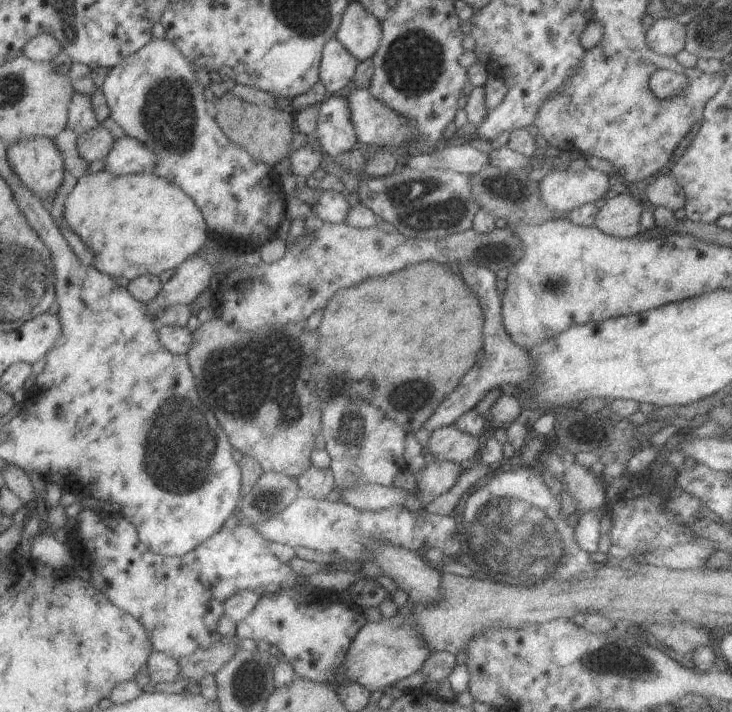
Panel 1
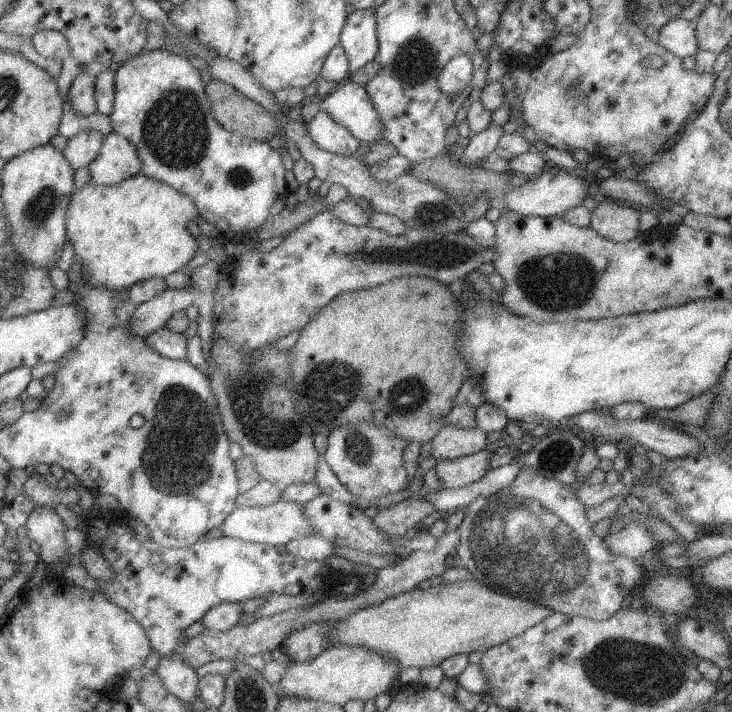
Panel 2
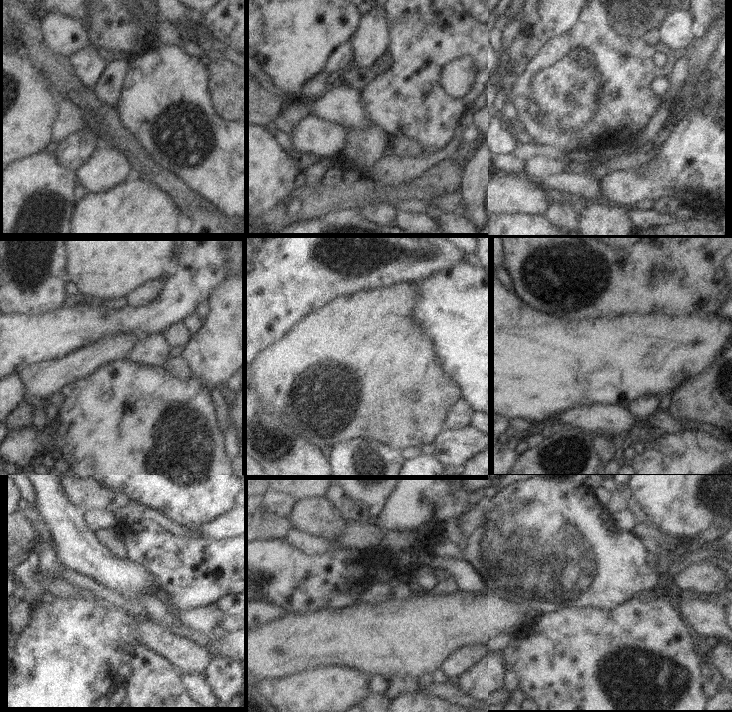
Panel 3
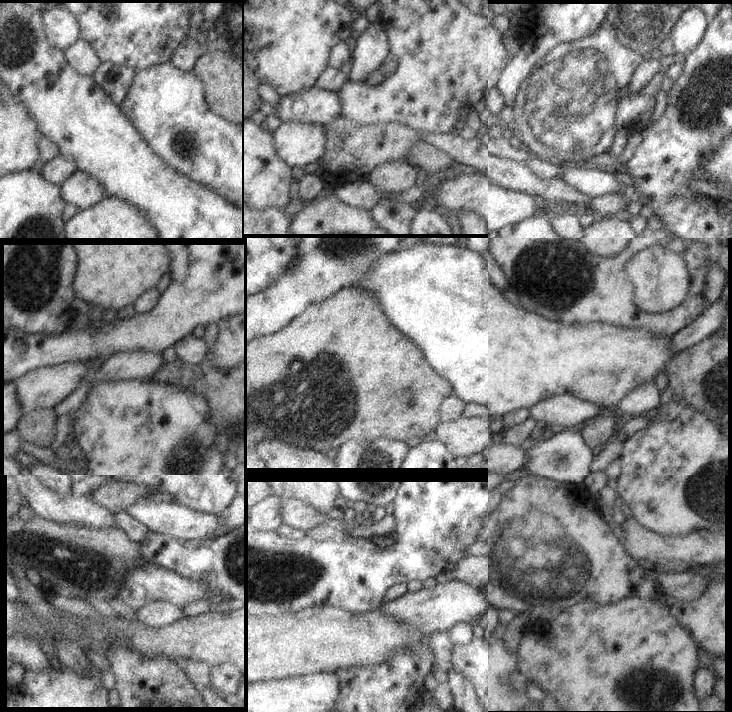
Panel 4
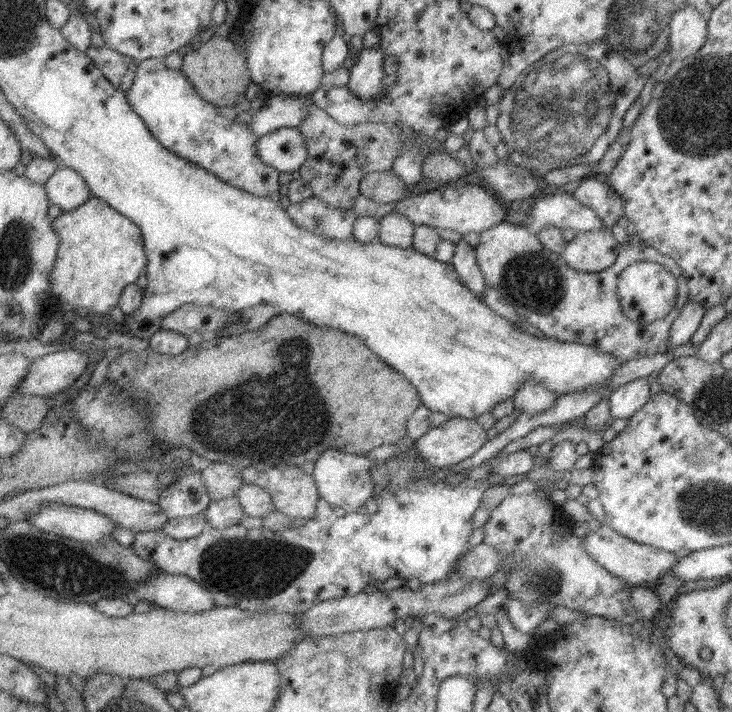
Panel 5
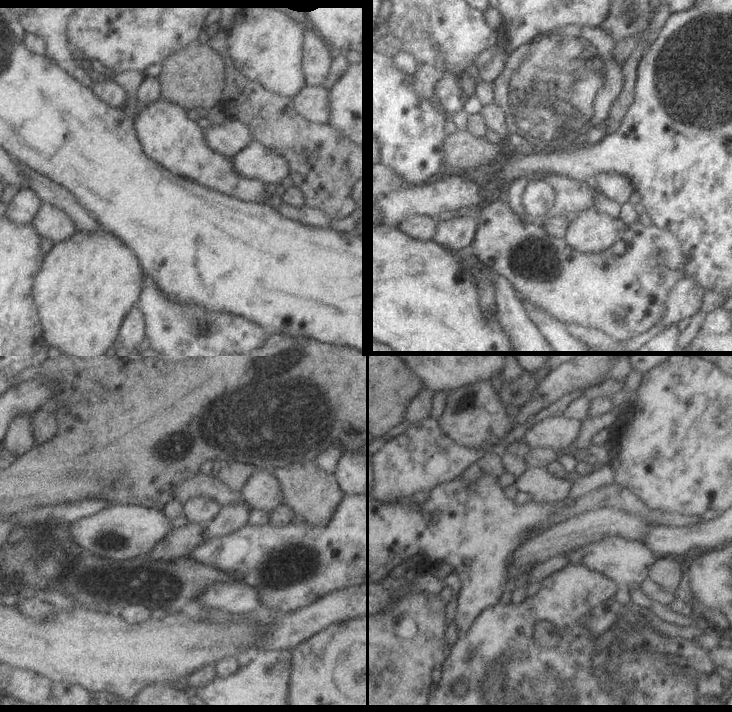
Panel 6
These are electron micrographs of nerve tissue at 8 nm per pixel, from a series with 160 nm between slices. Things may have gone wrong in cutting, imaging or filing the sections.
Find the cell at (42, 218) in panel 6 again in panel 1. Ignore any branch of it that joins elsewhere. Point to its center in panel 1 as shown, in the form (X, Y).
(129, 156)

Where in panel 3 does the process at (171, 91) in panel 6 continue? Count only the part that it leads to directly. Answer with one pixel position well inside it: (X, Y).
(238, 98)

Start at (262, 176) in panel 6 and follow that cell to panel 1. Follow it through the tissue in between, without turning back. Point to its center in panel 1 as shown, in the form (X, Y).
(335, 134)

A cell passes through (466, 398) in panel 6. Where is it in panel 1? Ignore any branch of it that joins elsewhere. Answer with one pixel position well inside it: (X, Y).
(449, 445)

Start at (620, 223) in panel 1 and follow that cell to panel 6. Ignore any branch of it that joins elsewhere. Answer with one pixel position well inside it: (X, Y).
(591, 232)

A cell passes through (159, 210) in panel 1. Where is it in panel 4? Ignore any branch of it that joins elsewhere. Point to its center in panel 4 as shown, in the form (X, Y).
(122, 253)

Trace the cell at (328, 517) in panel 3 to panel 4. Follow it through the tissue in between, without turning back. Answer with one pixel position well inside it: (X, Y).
(294, 513)

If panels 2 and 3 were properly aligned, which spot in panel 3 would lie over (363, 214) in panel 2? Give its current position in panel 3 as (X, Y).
(368, 209)

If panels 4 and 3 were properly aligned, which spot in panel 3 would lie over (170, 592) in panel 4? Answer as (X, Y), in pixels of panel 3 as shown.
(170, 593)

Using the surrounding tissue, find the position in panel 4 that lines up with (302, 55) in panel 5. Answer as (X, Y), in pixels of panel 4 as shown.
(311, 52)

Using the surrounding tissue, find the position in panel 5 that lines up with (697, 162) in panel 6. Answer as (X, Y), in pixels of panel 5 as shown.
(697, 197)

